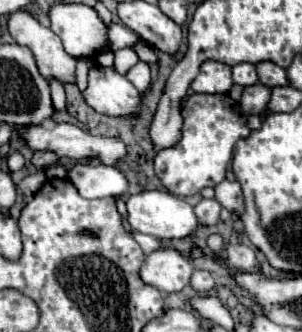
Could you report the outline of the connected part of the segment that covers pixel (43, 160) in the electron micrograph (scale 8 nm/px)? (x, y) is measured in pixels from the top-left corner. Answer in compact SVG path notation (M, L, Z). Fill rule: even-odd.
M34 152L34 156L32 156L32 164L36 168L48 168L48 166L52 166L56 162L58 162L58 158L52 152Z

